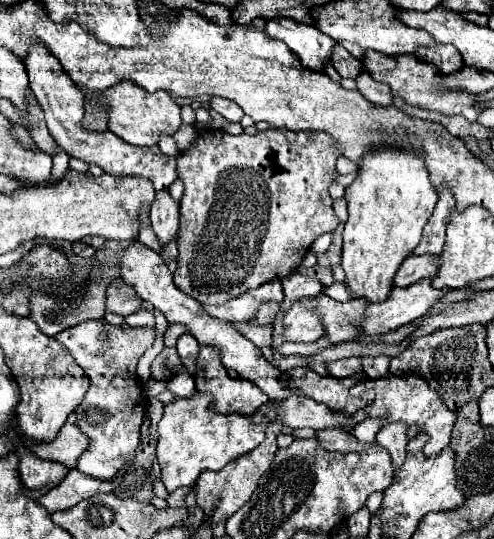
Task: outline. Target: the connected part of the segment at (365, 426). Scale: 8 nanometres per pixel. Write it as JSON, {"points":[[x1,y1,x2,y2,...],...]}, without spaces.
{"points":[[366,418,351,430,351,434,362,443,375,441,377,431,380,430,383,420]]}

